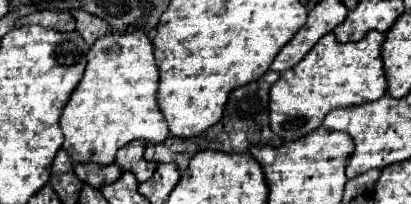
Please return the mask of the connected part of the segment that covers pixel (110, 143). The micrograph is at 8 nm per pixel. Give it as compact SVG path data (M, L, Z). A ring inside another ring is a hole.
M136 30L130 34L110 34L102 36L86 54L88 64L84 78L80 80L78 88L72 92L70 100L66 102L62 116L60 116L60 128L64 132L64 144L62 148L68 152L70 160L74 164L98 164L98 166L108 166L114 162L116 152L130 144L132 140L144 140L148 144L158 144L166 140L168 128L166 120L158 108L156 102L156 90L158 90L158 68L154 62L154 52L152 52L152 42L150 38Z

